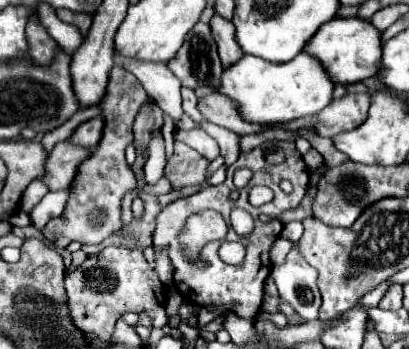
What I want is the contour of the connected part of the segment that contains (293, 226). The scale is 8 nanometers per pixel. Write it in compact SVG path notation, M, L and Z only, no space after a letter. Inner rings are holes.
M288 222L286 224L286 228L284 228L284 232L282 232L282 238L288 238L288 240L292 240L292 242L298 242L300 240L300 236L302 236L302 222Z

